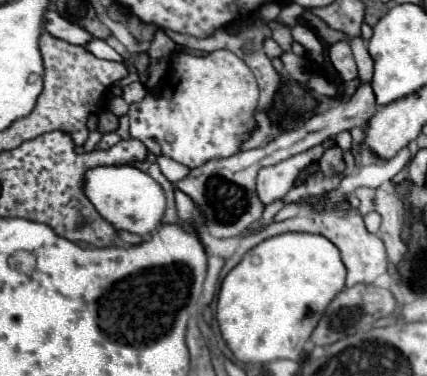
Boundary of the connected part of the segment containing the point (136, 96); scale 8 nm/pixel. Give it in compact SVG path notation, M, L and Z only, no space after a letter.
M133 82L133 84L129 84L129 86L123 88L123 100L125 100L127 104L141 102L141 100L145 98L145 94L147 94L147 88L145 88L141 82Z

